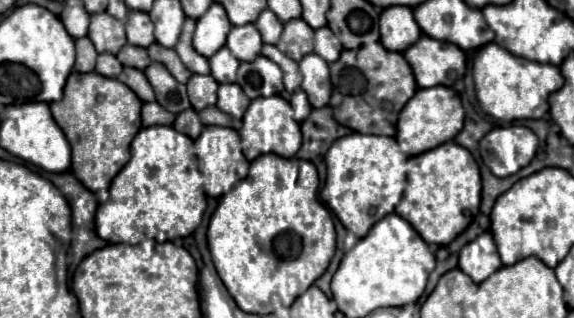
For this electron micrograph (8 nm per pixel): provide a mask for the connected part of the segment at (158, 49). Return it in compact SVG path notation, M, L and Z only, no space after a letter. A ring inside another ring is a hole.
M153 43L151 47L147 47L147 53L149 53L151 61L157 61L157 63L165 65L167 71L169 71L179 83L187 83L187 79L191 77L191 73L183 67L179 55L177 55L173 49L167 49L167 47L161 47L159 43Z

